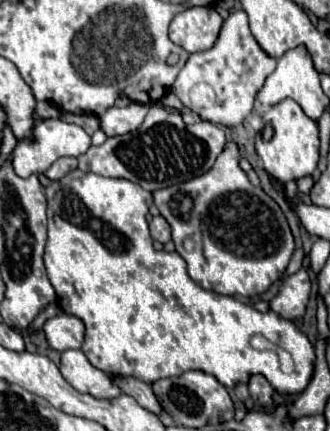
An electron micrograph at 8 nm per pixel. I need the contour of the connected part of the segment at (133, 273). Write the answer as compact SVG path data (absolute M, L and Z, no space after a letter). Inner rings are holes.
M80 169L70 171L60 181L48 181L40 175L48 197L46 253L44 265L52 287L56 289L58 305L64 313L84 321L84 343L80 351L86 359L108 377L136 377L146 383L154 383L164 377L182 375L190 369L200 369L214 375L226 389L234 389L238 383L248 383L252 375L262 375L284 397L302 393L314 375L314 345L290 319L278 317L272 309L266 313L256 311L252 305L224 297L214 291L206 291L196 285L188 271L186 261L174 251L156 251L148 231L146 215L154 203L154 195L144 191L138 183L102 177L96 173L84 173ZM252 335L262 335L276 347L288 351L294 361L292 373L280 371L278 351L258 351L250 345Z

